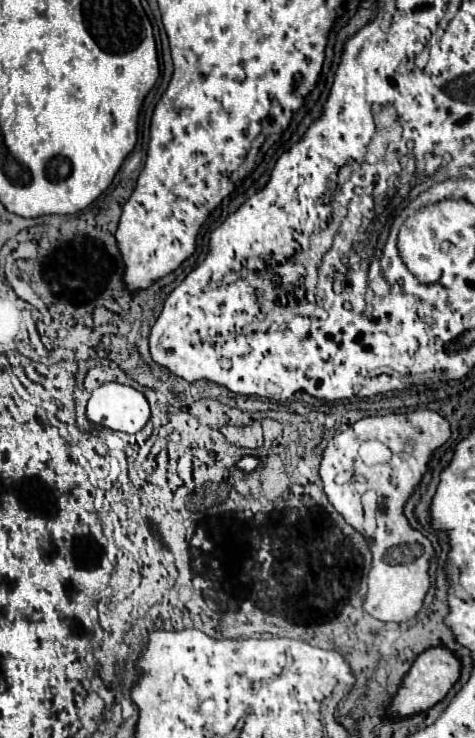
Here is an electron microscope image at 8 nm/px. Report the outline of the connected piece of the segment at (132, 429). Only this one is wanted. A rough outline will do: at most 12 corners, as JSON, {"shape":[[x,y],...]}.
{"shape":[[109,382],[93,390],[87,420],[135,434],[149,404],[135,388]]}

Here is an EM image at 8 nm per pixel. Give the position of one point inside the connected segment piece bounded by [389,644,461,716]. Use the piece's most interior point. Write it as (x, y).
(434, 672)

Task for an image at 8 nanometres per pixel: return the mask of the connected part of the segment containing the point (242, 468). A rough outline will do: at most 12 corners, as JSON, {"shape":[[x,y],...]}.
{"shape":[[243,454],[235,468],[251,474],[261,466],[261,458],[255,454]]}

